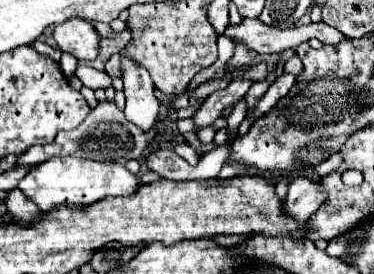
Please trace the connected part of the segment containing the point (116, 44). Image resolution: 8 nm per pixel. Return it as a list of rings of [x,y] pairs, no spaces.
[[[129,29],[116,33],[113,37],[101,38],[99,42],[99,59],[91,61],[91,67],[103,67],[103,63],[108,61],[111,55],[119,53],[129,43]]]

